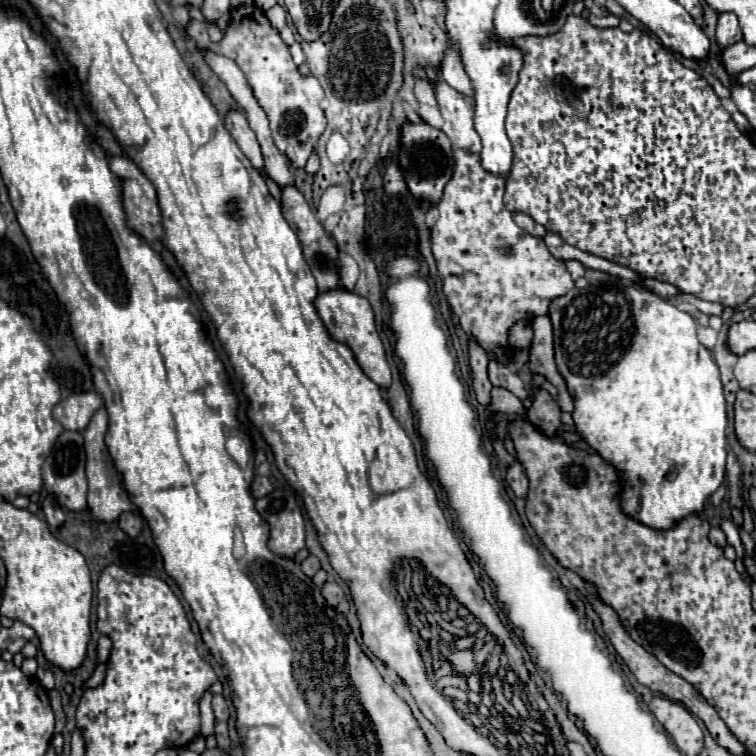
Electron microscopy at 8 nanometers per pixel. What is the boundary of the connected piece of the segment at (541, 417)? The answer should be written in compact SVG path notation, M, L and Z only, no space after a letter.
M538 387L534 393L534 401L528 409L528 419L548 437L554 437L554 433L560 429L560 407L552 399L552 395Z

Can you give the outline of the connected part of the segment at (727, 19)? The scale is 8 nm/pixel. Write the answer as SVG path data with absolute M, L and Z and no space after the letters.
M720 13L716 25L716 41L720 47L728 47L736 41L742 41L742 31L734 13Z

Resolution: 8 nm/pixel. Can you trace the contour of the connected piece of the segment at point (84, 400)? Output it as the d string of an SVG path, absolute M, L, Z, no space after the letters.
M96 391L86 393L74 393L66 399L62 399L54 409L54 419L70 431L84 431L90 417L96 409L102 407L102 397Z

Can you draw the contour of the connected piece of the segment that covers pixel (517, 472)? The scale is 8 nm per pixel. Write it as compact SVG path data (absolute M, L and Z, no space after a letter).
M518 461L508 469L506 481L512 487L516 497L520 497L520 499L526 497L526 493L528 493L528 477L526 477L526 473L524 473L524 469L522 469L522 465Z

